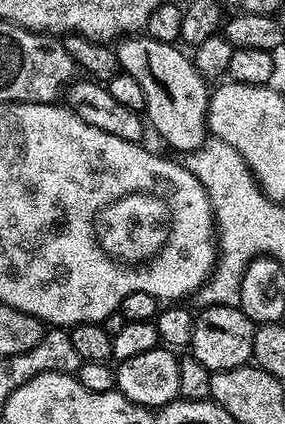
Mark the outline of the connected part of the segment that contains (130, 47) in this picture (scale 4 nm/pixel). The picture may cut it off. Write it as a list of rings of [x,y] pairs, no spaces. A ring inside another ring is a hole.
[[[136,34],[120,39],[115,53],[120,69],[135,78],[144,92],[146,123],[155,127],[156,134],[169,147],[186,154],[200,148],[209,136],[206,125],[209,84],[195,69],[194,59],[182,50],[175,44],[157,42],[152,36]]]

